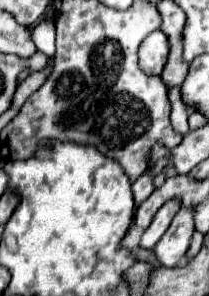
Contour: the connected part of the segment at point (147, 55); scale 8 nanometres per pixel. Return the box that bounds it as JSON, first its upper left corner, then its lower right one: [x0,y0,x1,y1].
[139,30,167,76]

